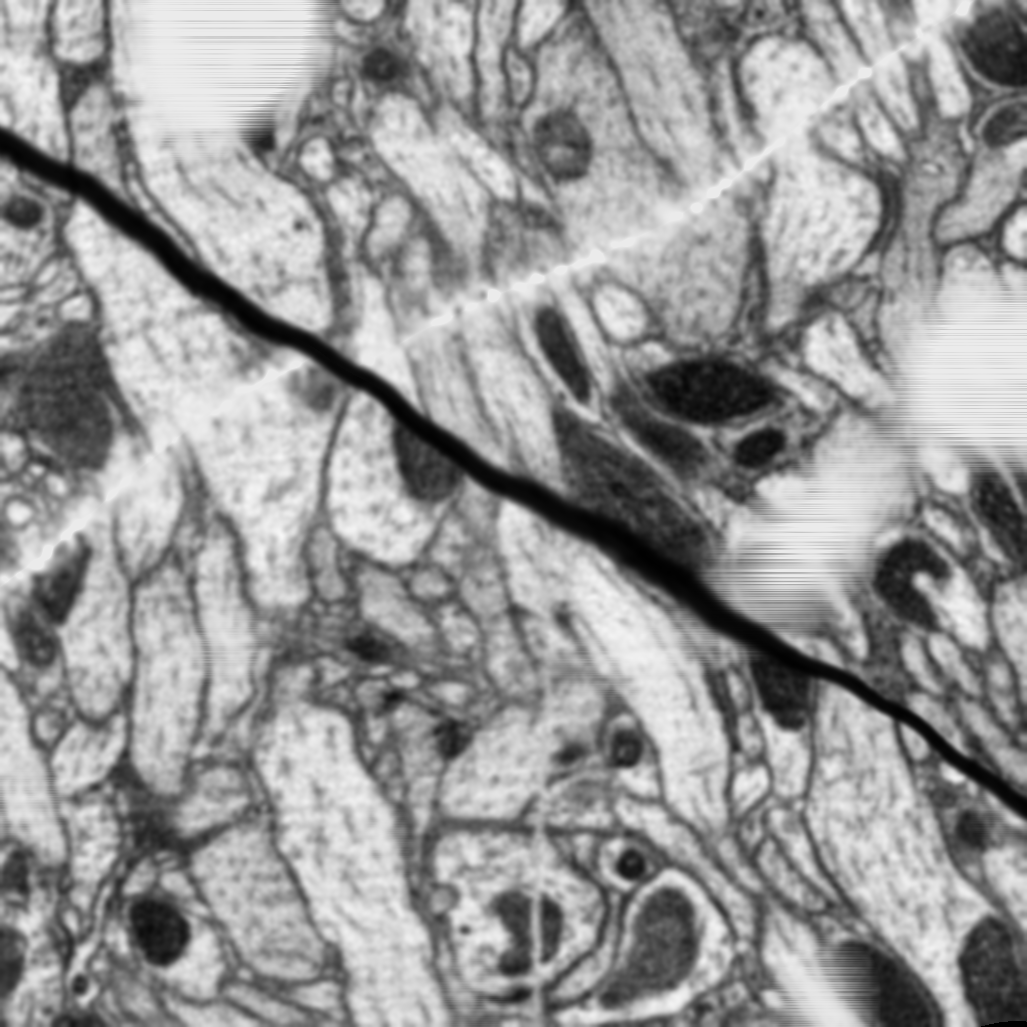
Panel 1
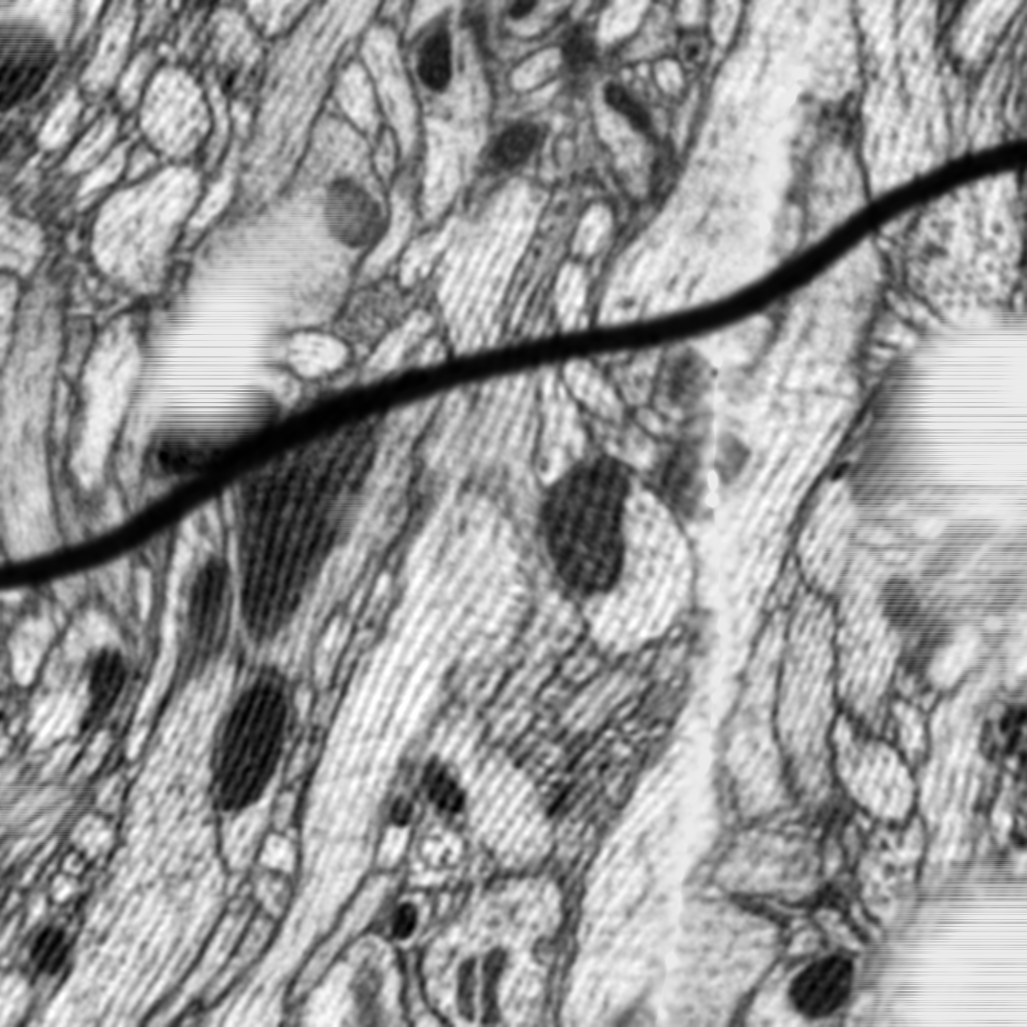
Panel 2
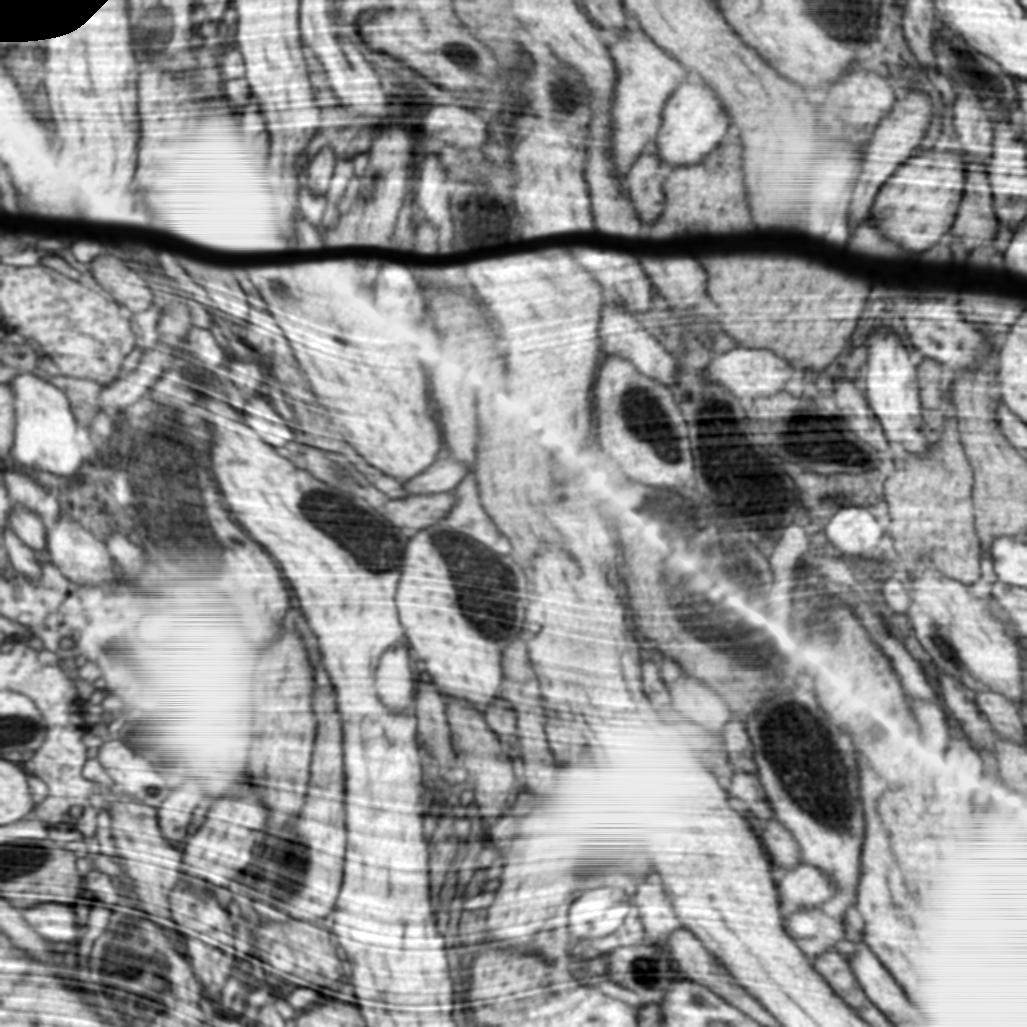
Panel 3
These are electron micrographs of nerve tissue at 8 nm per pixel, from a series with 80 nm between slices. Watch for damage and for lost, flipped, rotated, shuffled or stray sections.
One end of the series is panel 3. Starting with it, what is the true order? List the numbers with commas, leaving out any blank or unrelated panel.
3, 2, 1

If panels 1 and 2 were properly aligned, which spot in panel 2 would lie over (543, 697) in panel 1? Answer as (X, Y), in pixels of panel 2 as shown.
(475, 750)

